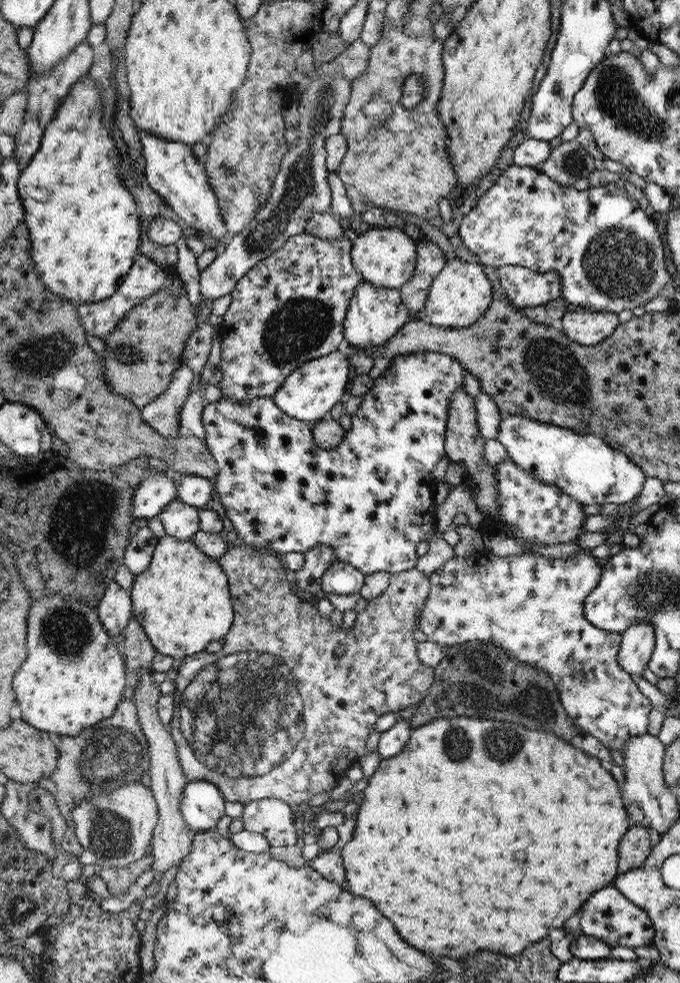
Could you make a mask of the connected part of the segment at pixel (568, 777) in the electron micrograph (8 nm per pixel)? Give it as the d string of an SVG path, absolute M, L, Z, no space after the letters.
M464 716L430 719L413 729L410 741L404 745L402 752L380 761L360 797L352 840L341 846L346 887L354 895L378 902L378 910L382 910L386 918L394 918L394 922L398 922L398 930L402 930L402 938L406 938L406 942L418 946L418 950L434 952L439 959L448 956L462 960L462 956L474 954L478 950L518 955L528 944L548 937L552 928L562 929L574 922L576 912L584 906L584 902L597 890L611 884L618 874L618 842L622 834L629 830L629 812L626 812L620 798L618 782L602 768L598 758L558 740L548 732L526 730L524 726L510 722L492 722Z

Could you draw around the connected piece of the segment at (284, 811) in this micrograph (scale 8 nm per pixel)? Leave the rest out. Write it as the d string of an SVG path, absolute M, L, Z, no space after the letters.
M262 798L244 805L244 830L258 832L268 839L270 847L296 844L301 833L296 830L290 805L277 798Z

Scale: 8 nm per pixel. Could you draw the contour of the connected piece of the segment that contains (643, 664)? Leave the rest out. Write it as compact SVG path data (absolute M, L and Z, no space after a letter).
M643 618L621 633L618 664L635 681L636 678L642 678L642 672L649 668L648 663L654 649L653 624Z

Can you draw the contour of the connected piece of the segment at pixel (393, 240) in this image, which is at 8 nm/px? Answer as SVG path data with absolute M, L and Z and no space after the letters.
M361 228L358 238L353 241L353 264L361 279L372 286L399 289L413 278L416 266L416 244L398 228Z

